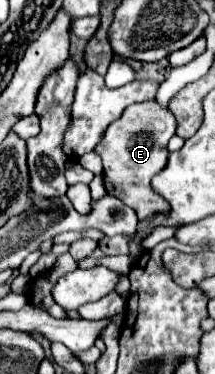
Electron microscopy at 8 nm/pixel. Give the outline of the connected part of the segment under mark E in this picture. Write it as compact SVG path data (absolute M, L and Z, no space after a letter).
M149 99L129 105L127 111L123 111L123 115L105 129L103 139L95 147L95 153L99 153L103 159L103 179L107 193L135 209L139 219L167 211L165 199L159 199L159 195L151 191L149 183L151 177L159 173L167 163L167 141L175 135L175 127L177 125L173 113L159 105L157 99Z

